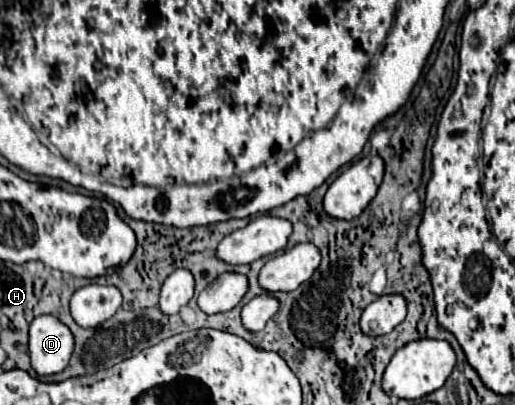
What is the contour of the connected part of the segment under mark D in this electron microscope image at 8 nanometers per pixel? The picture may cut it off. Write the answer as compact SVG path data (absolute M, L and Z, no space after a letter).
M54 314L36 316L30 324L30 360L40 376L58 374L68 366L74 350L70 328Z

